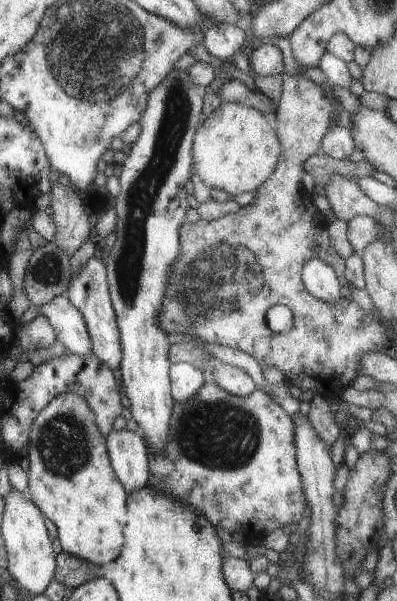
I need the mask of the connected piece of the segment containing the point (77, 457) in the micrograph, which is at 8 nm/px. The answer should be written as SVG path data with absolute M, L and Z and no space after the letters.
M64 393L52 399L36 417L29 434L29 501L58 528L62 550L94 566L110 568L124 546L128 494L112 468L106 437L100 434L90 407L75 394Z

